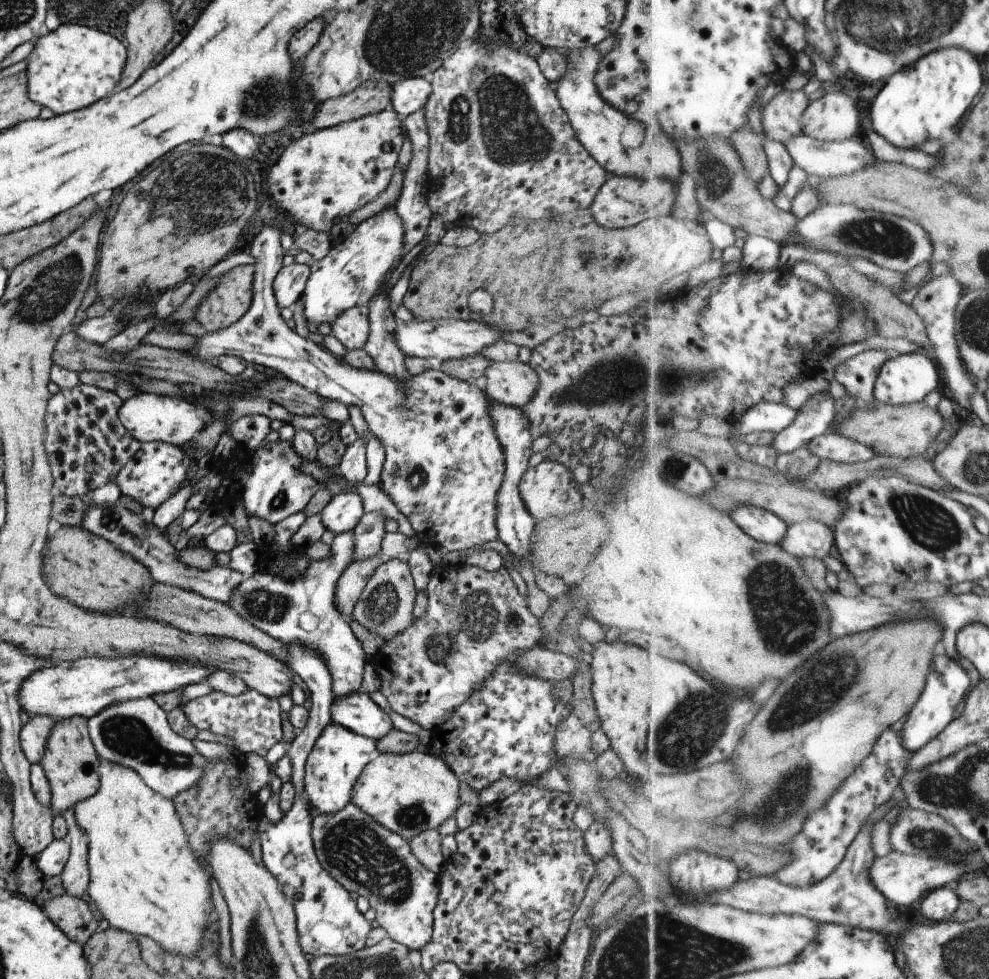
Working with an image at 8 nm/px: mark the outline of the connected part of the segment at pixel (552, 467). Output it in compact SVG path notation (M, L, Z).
M547 458L536 466L527 467L518 482L520 501L535 521L555 515L573 514L578 511L581 498L581 492L578 489L571 471L561 463Z

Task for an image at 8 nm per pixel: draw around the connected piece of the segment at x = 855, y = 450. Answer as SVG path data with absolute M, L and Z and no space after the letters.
M827 432L811 439L805 446L820 459L829 459L838 463L860 463L871 460L876 452L866 444L849 439L839 433Z

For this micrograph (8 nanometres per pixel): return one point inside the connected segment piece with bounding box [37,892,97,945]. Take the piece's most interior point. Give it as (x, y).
(72, 915)

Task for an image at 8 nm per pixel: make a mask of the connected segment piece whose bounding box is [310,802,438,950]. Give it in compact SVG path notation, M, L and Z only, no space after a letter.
M351 802L345 804L343 808L340 808L334 813L314 813L310 824L310 835L314 848L315 858L317 858L317 862L321 865L321 868L323 868L323 870L327 872L327 874L329 874L329 876L331 876L335 882L338 882L348 893L355 892L355 894L358 894L358 896L363 896L363 898L367 900L369 906L376 912L375 922L379 924L379 927L383 928L387 937L393 939L399 944L405 945L409 950L419 950L423 945L426 945L429 942L429 939L432 937L432 910L437 902L437 874L427 870L413 856L413 853L410 851L409 843L406 839L401 838L401 836L398 834L395 834L389 829L382 827L379 823L376 823L370 816L367 816L362 810L359 810L359 808L355 807Z

